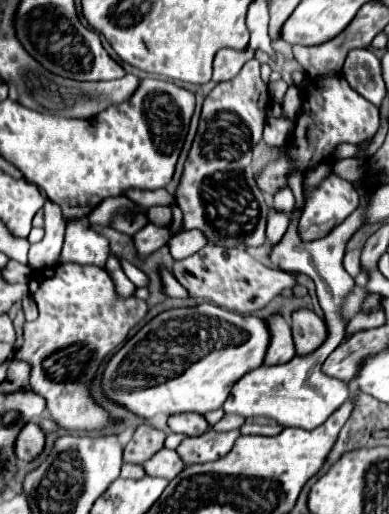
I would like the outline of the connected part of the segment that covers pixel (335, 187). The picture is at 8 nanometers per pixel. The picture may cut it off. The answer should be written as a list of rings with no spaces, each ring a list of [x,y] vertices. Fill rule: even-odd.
[[[331,173],[315,191],[309,193],[301,221],[299,237],[315,241],[329,235],[359,207],[359,195],[349,181]]]

